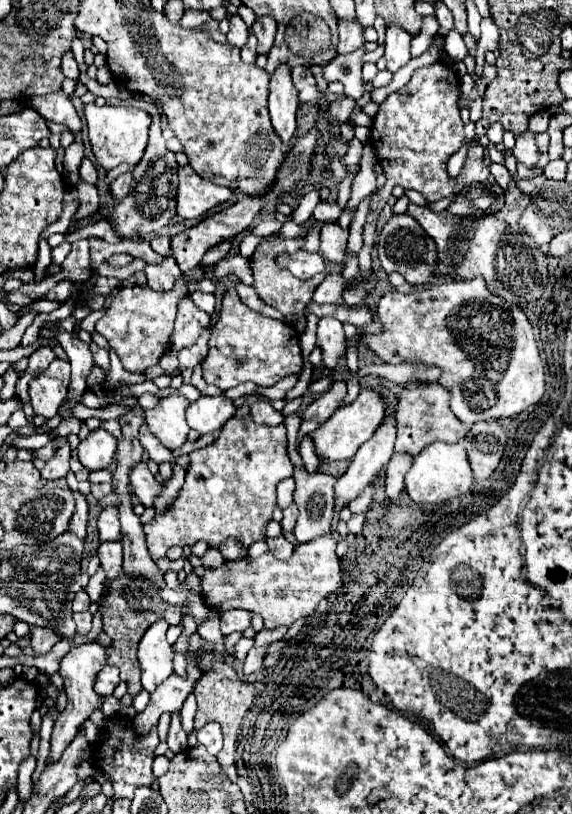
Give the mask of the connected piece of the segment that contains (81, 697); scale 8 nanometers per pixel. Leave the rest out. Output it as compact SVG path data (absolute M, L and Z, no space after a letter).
M81 644L77 648L71 648L65 658L61 660L61 668L59 674L63 678L65 684L65 694L67 694L67 706L61 712L61 716L55 720L53 726L53 734L51 734L51 750L47 756L47 764L55 764L59 762L63 750L67 748L67 744L77 736L81 724L91 716L93 710L101 708L103 704L103 696L95 694L93 690L93 676L97 676L97 672L105 666L105 648L101 644Z

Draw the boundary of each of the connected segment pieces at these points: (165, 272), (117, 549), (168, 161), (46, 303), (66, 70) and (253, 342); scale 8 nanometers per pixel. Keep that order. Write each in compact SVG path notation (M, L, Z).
M167 256L161 264L147 264L145 266L145 274L147 274L147 284L153 288L153 290L161 290L161 292L167 292L173 288L175 280L183 274L177 266L177 262Z
M101 542L97 556L101 558L101 568L107 572L109 580L115 580L121 574L121 562L123 562L123 552L119 542Z
M153 114L153 124L149 130L149 144L147 144L145 156L133 170L133 190L129 190L129 196L125 200L115 202L113 212L111 212L111 228L121 238L155 236L155 232L167 226L169 220L175 216L175 196L177 196L175 192L177 192L175 154L165 148L165 140L159 128L159 118L155 118Z
M37 300L29 304L29 310L37 310L37 312L53 312L61 306L61 302L51 302L51 300Z
M65 52L63 54L63 58L61 58L61 70L63 70L63 74L67 78L77 78L79 76L79 68L77 68L73 52Z
M229 288L223 296L221 314L211 328L209 354L201 362L203 378L209 384L229 390L241 382L255 382L257 386L273 386L281 378L299 372L301 348L295 326L267 318L261 312L247 308L235 288Z

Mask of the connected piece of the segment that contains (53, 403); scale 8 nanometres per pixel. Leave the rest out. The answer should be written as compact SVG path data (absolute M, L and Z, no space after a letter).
M55 358L47 370L33 376L29 382L29 400L35 414L53 418L69 390L69 362Z

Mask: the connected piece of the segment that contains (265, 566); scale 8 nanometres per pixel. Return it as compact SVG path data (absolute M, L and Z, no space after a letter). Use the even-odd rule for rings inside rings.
M315 538L313 542L301 544L295 548L289 560L277 560L273 554L265 552L259 558L243 558L235 562L225 562L219 568L209 568L205 576L201 578L203 598L205 604L209 604L217 612L225 612L231 608L241 608L262 616L264 627L273 630L277 626L291 626L299 618L309 618L319 610L327 610L327 606L333 606L333 594L337 594L343 586L341 568L339 568L339 556L335 554L335 538Z

